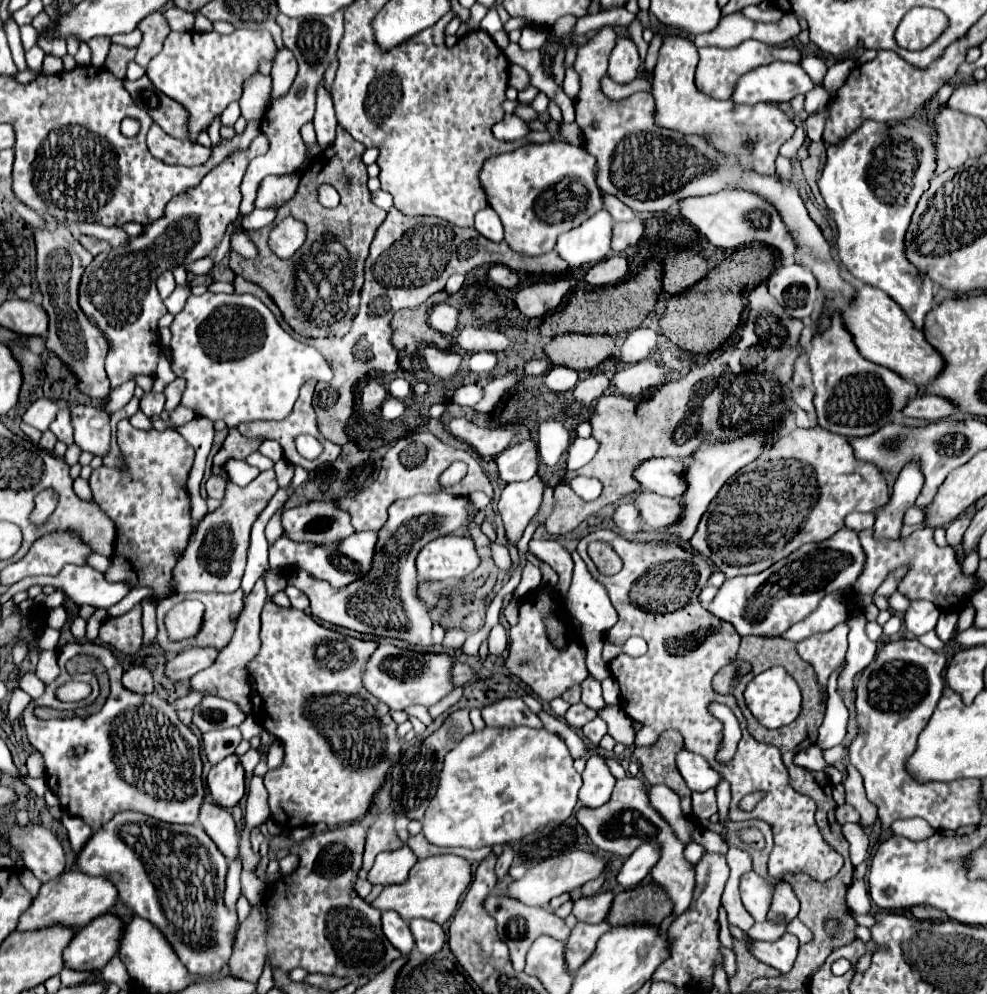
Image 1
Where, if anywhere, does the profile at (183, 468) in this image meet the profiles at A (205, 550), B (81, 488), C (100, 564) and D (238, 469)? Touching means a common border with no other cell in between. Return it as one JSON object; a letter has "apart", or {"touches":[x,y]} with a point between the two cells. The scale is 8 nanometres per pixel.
{"A":{"touches":[172,576]},"B":{"touches":[91,489]},"C":{"touches":[109,566]},"D":"apart"}

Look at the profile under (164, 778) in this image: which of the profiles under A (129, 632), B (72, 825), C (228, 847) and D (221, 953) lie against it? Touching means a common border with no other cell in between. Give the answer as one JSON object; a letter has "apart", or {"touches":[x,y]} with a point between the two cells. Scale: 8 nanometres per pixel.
{"A":{"touches":[104,644]},"B":{"touches":[79,817]},"C":{"touches":[199,810]},"D":{"touches":[148,816]}}

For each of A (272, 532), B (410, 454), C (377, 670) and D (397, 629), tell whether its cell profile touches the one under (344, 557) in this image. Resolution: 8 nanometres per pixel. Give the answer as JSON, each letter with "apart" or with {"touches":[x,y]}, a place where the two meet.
{"A":{"touches":[275,540]},"B":{"touches":[368,530]},"C":"apart","D":{"touches":[346,585]}}

